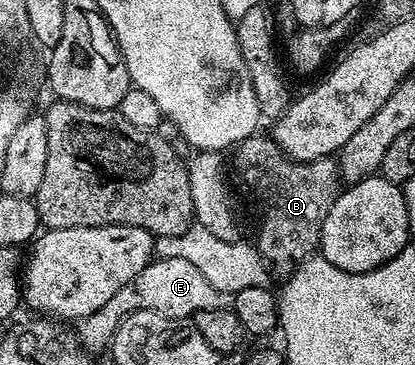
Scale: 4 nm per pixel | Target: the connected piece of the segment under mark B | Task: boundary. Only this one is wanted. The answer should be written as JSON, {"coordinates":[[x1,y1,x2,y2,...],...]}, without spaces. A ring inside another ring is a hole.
{"coordinates":[[251,136,238,143,233,151,234,166,262,205,262,223,256,237,258,253,271,267,290,272,319,249,322,220,340,193,340,167,333,157,295,162,277,146,273,137,258,137]]}

